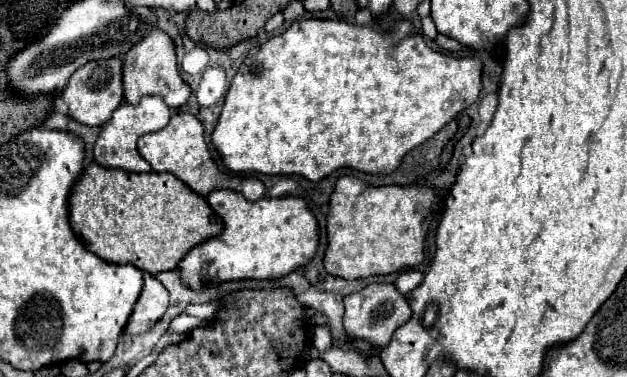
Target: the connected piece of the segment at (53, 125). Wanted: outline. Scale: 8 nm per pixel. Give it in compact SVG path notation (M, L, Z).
M52 113L48 119L46 119L46 127L48 129L66 129L68 127L68 123L70 123L72 119L68 117L68 115L62 115L62 113Z

